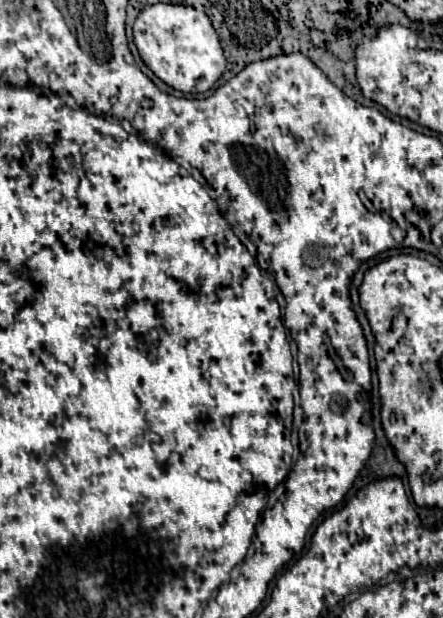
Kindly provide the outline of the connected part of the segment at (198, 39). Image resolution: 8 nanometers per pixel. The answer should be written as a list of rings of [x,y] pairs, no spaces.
[[[147,6],[133,26],[135,46],[143,62],[169,86],[183,94],[207,92],[225,70],[225,56],[215,28],[205,12],[193,6]]]

